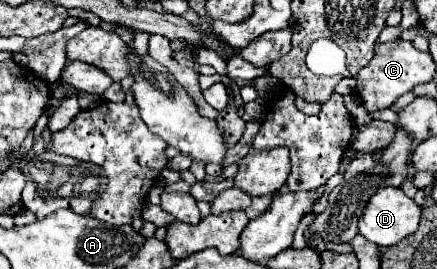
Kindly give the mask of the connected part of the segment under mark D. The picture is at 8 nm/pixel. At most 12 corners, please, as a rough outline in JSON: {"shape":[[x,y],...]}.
{"shape":[[383,187],[359,217],[359,233],[391,247],[415,233],[421,207]]}

